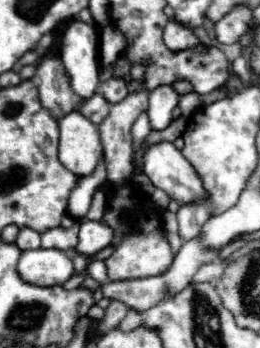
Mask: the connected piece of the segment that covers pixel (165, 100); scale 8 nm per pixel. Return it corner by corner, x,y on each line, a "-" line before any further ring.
162,85
156,87
150,93
150,107
148,107
148,117
150,117
150,125
156,131
166,129
172,123
172,111
178,105
180,95
174,91
172,85

